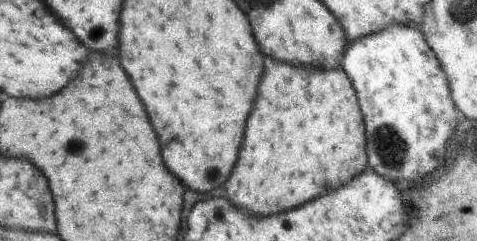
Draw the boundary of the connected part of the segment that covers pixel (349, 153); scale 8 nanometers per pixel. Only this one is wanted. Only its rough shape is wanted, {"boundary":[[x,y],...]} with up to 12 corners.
{"boundary":[[341,67],[264,77],[227,200],[265,218],[369,169]]}

